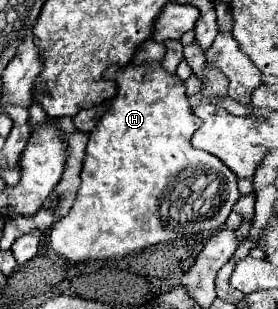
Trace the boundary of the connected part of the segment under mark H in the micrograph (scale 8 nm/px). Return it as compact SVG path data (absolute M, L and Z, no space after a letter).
M160 61L144 65L128 63L124 67L110 65L104 77L114 77L118 91L110 99L110 107L100 123L88 135L78 197L70 213L52 225L52 249L72 261L114 259L136 253L146 245L220 229L240 197L238 183L234 187L224 187L224 163L218 157L192 147L190 137L202 121L192 113L184 81L162 69Z

